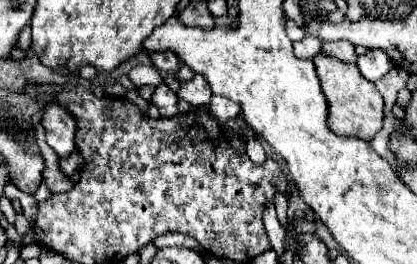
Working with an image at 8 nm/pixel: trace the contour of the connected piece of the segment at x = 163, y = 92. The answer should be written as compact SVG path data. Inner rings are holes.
M161 83L161 85L155 89L151 101L157 103L161 117L171 117L171 115L179 113L179 109L177 109L179 97L177 97L177 93L175 93L173 89L169 89L165 83Z

